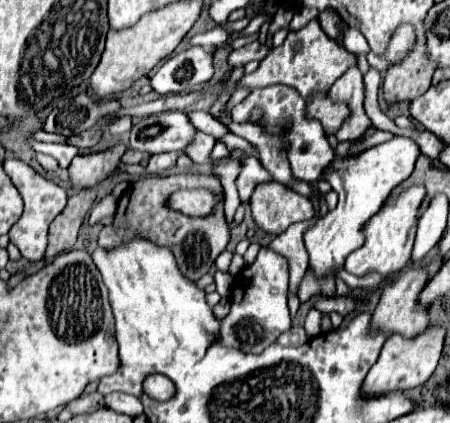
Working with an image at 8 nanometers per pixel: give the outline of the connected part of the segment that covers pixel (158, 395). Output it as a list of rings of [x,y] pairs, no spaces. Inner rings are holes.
[[[150,374],[144,380],[144,394],[156,400],[168,400],[176,392],[176,386],[170,378],[164,378],[164,374]]]

